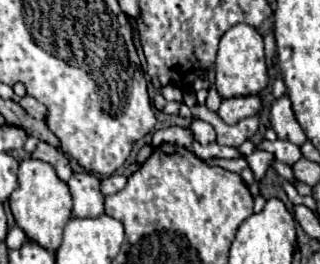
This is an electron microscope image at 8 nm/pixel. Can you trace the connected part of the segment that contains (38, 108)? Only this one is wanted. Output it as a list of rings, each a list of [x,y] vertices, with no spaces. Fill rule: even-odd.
[[[26,95],[24,99],[20,99],[20,105],[22,105],[22,107],[26,109],[26,113],[32,115],[34,119],[42,119],[42,121],[46,121],[46,117],[48,117],[48,109],[46,109],[40,101],[36,101],[34,97]]]

